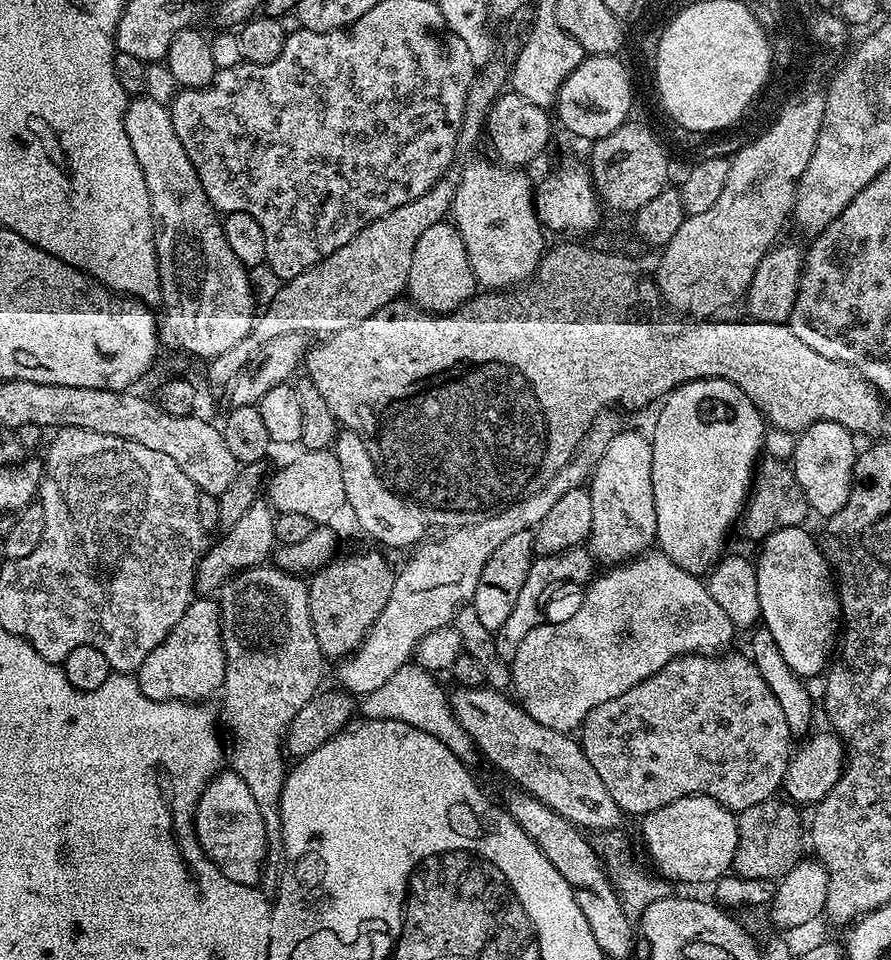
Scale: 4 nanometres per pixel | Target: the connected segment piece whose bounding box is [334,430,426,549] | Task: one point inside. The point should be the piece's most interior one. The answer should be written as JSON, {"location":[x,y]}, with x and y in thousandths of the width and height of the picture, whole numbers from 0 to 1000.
{"location":[431,536]}

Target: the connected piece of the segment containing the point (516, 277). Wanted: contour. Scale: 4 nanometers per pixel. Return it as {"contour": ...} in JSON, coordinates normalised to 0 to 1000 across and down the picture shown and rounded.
{"contour":[[[530,165],[522,173],[519,190],[514,190],[513,201],[510,203],[505,229],[511,233],[514,244],[519,244],[519,252],[523,256],[535,297],[543,302],[575,302],[600,289],[606,268],[613,261],[613,242],[602,226],[599,192],[593,189],[588,180],[591,178],[548,167]]]}

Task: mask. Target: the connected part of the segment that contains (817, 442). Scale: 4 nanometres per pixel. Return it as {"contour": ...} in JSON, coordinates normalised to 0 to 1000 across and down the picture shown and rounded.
{"contour":[[[926,438],[914,440],[914,444],[893,454],[893,468],[887,478],[887,486],[896,498],[896,506],[900,506],[908,530],[921,540],[941,535],[941,531],[949,527],[949,519],[954,519],[956,491],[961,489],[963,474],[963,466],[956,458],[960,458],[957,451],[952,450],[949,444]]]}

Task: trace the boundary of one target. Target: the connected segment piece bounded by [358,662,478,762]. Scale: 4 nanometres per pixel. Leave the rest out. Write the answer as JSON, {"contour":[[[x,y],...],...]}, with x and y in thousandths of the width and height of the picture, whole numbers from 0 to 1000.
{"contour":[[[466,690],[453,692],[424,719],[413,722],[403,730],[402,738],[414,750],[441,750],[456,752],[469,760],[478,760],[478,765],[487,765],[492,773],[501,773],[505,781],[515,792],[530,794],[536,788],[534,775],[527,765],[519,758],[507,742],[504,724],[493,717],[486,701],[478,699]]]}

